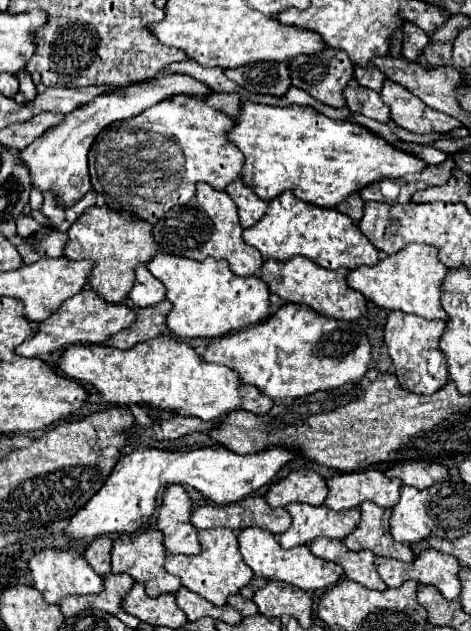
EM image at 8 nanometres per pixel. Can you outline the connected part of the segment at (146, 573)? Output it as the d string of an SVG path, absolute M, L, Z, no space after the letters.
M145 530L139 534L125 534L119 536L113 542L113 550L111 550L111 572L113 574L121 574L127 572L135 582L145 586L147 596L157 598L161 594L169 594L169 592L177 592L181 588L181 580L173 574L169 574L163 568L165 562L165 550L163 550L163 536L159 530Z

